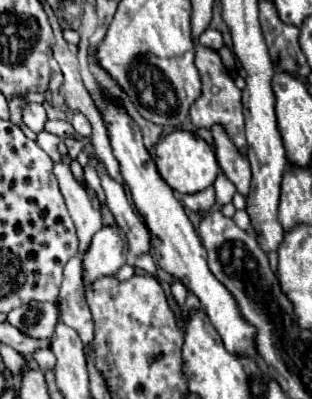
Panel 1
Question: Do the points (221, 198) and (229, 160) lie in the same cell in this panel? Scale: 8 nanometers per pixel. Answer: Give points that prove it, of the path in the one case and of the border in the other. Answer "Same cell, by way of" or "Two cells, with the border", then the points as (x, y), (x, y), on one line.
Two cells, with the border (221, 170), (224, 172), (224, 175), (226, 175), (226, 177), (228, 177), (228, 179), (236, 186), (237, 192)

